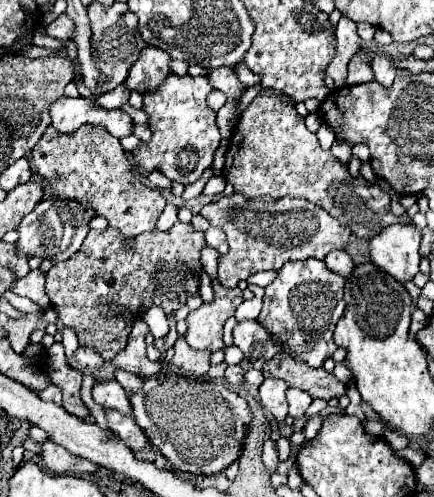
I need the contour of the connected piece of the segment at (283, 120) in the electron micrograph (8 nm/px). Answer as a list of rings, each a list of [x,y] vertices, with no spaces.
[[[282,93],[258,95],[232,131],[222,175],[234,185],[236,193],[244,197],[270,195],[274,199],[284,195],[306,197],[362,239],[370,239],[394,223],[412,223],[408,215],[392,215],[390,195],[386,191],[368,183],[364,177],[352,177],[344,163],[330,151],[324,151],[316,133],[304,125],[304,117],[280,97]]]

